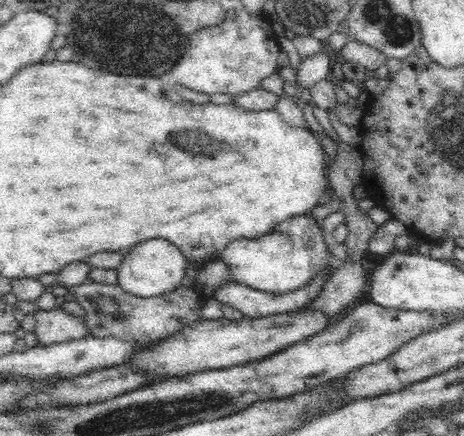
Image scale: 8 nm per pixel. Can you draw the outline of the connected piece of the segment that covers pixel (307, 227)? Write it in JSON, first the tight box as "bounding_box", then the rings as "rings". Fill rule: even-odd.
{"bounding_box":[219,213,331,294],"rings":[[[306,213],[275,224],[270,232],[258,238],[237,238],[229,242],[230,244],[224,248],[224,251],[219,256],[228,265],[230,277],[232,277],[233,281],[246,284],[250,288],[262,292],[274,294],[292,292],[308,284],[316,273],[319,273],[322,269],[327,269],[331,265],[330,253],[327,251],[323,234],[319,223],[309,213]]]}

